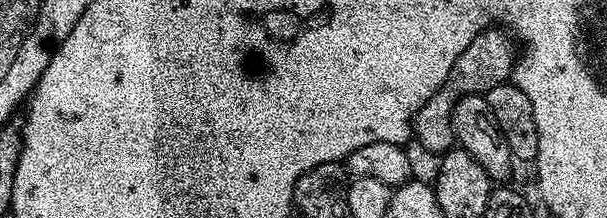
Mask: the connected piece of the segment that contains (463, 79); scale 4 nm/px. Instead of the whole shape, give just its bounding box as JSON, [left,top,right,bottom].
[412,26,516,154]

